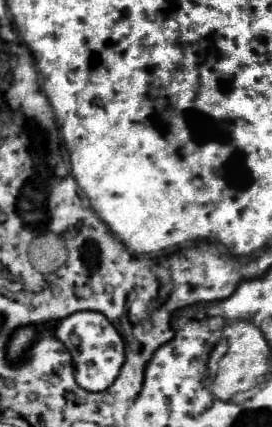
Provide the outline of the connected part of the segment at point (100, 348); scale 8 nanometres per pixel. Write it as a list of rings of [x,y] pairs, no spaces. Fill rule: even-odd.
[[[77,311],[55,321],[51,331],[69,349],[75,363],[75,381],[79,383],[79,387],[89,392],[101,392],[111,387],[125,361],[125,347],[121,335],[105,315],[95,311]]]

